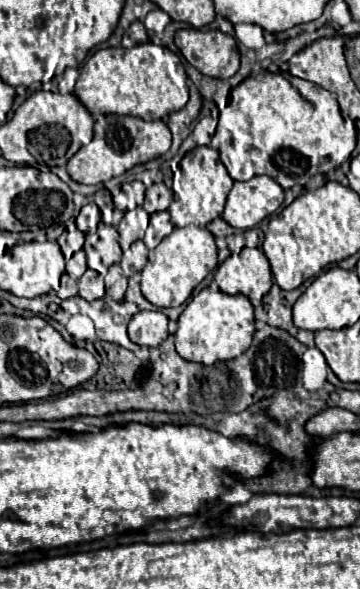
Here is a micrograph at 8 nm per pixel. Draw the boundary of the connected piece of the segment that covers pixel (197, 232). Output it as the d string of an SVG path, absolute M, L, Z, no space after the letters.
M185 226L175 228L157 248L149 252L149 262L141 272L141 292L157 308L181 306L193 288L217 266L215 238L207 228Z

